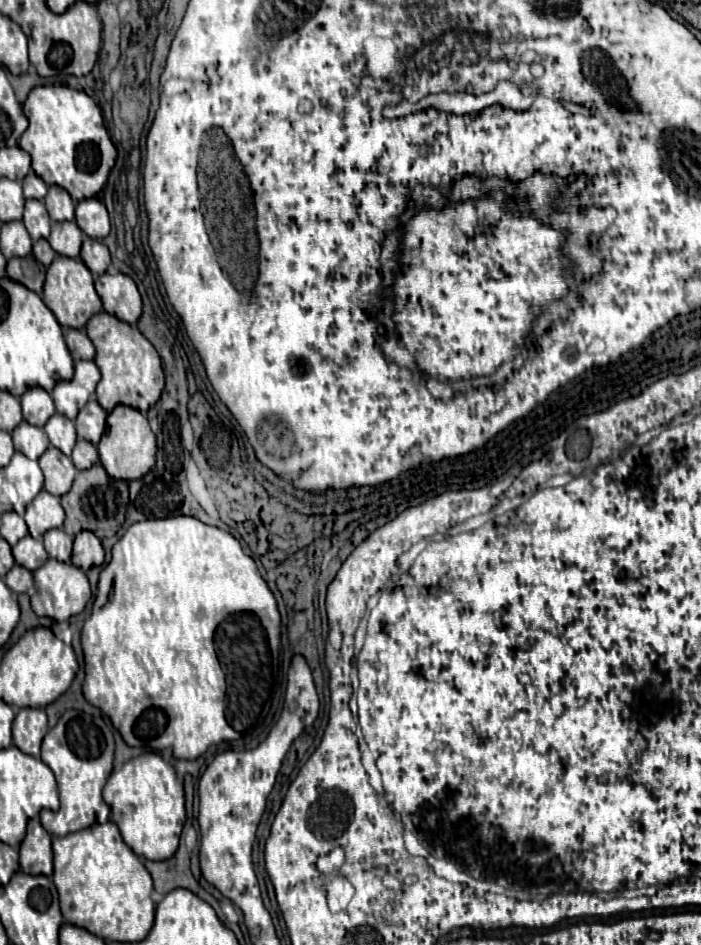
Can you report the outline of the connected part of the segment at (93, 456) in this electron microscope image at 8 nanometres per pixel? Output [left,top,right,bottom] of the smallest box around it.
[72,440,98,470]

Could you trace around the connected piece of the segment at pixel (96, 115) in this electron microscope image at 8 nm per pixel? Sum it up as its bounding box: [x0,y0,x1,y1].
[20,84,116,202]

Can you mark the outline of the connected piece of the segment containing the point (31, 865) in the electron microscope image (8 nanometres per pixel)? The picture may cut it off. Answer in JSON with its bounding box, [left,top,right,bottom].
[20,818,52,874]

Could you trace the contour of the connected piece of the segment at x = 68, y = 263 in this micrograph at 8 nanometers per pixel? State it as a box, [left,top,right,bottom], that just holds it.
[44,256,102,330]

